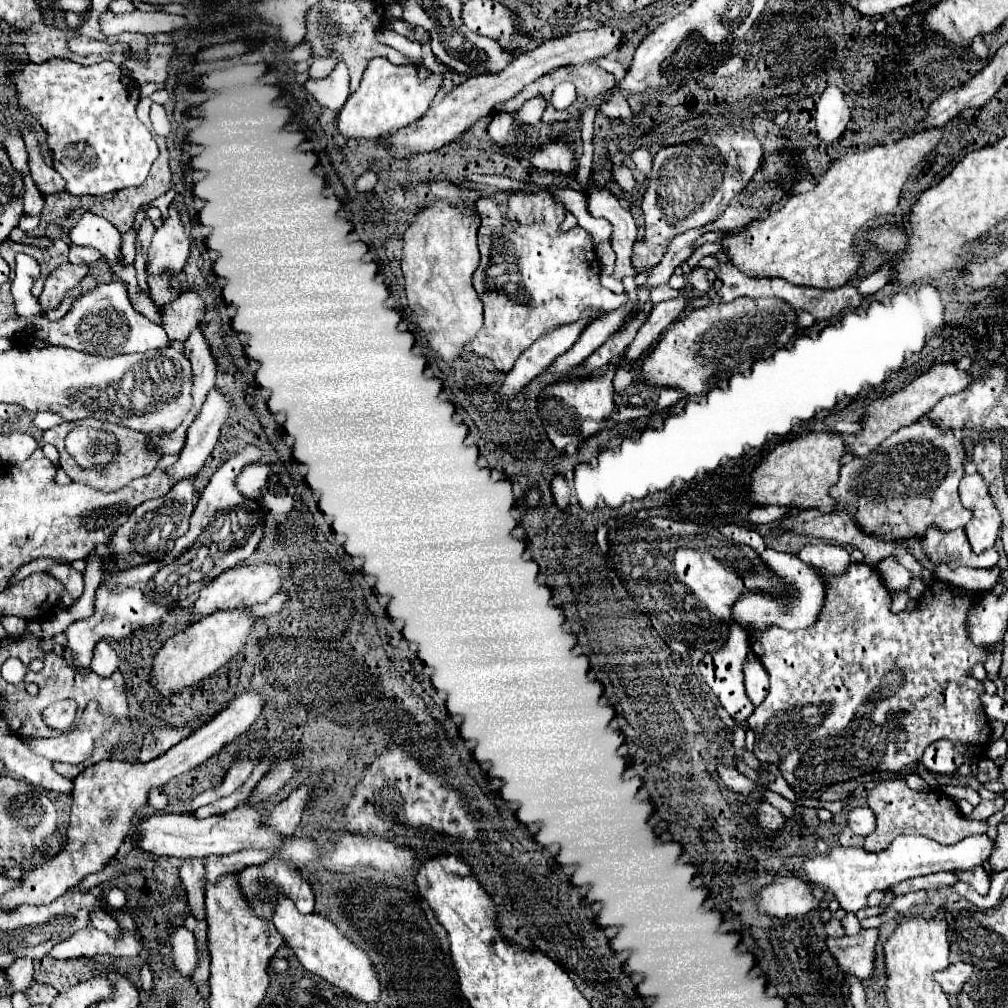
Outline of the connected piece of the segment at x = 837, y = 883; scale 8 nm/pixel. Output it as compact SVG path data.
M986 834L968 836L954 846L942 846L926 836L898 836L890 844L890 848L882 852L838 846L826 856L808 858L802 864L802 878L824 890L830 890L840 902L840 908L844 908L846 912L858 912L860 908L866 906L868 894L874 890L888 890L888 886L896 882L916 878L916 876L936 874L942 870L944 872L970 870L988 862L992 852L994 852L994 840L990 840Z

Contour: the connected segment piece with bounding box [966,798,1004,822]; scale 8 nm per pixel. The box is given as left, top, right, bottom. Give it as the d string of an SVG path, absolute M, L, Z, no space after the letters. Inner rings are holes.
M994 798L994 800L982 800L976 808L974 808L974 812L970 814L970 816L966 816L966 818L970 818L970 820L978 820L978 822L986 822L992 814L996 814L996 812L1000 812L1004 808L1004 798Z

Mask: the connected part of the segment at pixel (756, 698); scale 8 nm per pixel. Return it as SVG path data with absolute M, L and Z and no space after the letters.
M744 664L744 685L752 704L762 704L769 689L769 675L762 664Z

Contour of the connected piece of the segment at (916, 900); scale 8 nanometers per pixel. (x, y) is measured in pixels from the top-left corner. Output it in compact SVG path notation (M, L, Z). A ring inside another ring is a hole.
M924 890L918 892L910 892L907 895L897 896L894 901L887 907L897 912L906 914L910 912L916 905L922 903L927 894Z

